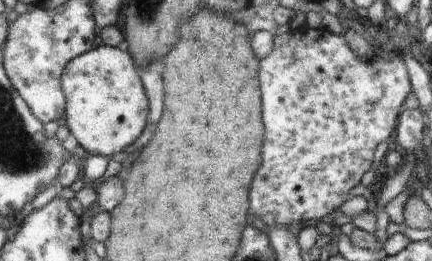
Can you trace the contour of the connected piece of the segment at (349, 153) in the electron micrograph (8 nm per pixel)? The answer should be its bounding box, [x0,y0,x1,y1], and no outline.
[250,28,412,226]

